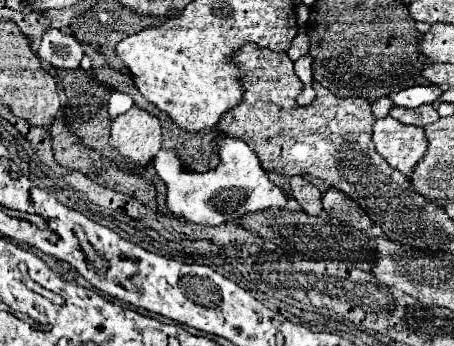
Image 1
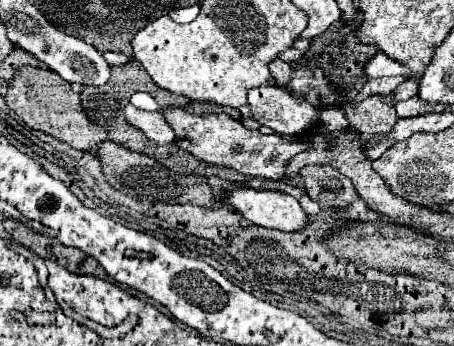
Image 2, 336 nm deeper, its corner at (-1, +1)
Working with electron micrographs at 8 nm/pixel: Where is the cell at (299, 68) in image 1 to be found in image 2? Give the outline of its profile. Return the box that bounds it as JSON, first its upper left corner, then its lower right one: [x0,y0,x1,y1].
[248,85,318,135]

